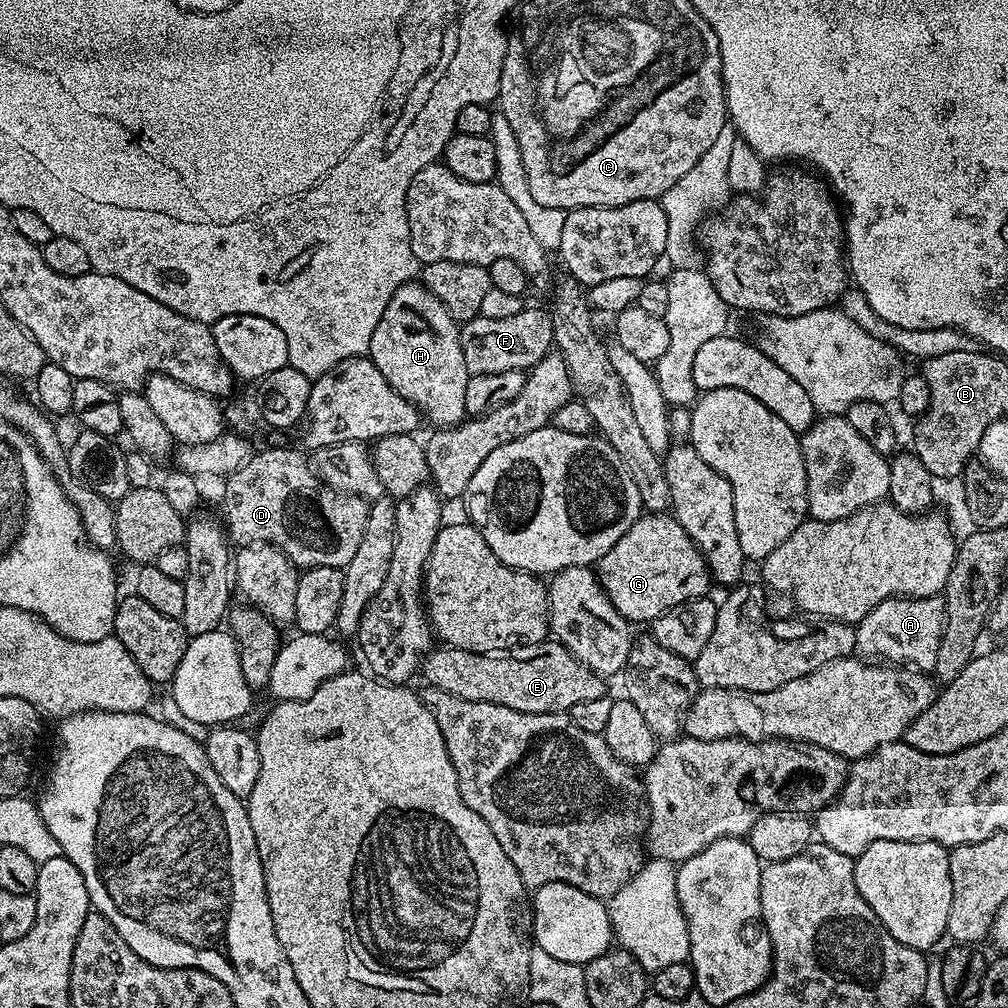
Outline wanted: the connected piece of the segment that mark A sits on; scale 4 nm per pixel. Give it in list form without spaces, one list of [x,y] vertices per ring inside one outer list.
[[[894,596],[884,600],[855,625],[856,652],[892,666],[911,666],[925,674],[936,667],[944,629],[944,601],[940,596]]]

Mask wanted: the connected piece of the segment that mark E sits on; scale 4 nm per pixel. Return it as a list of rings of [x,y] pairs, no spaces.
[[[555,638],[543,640],[531,649],[530,654],[525,656],[528,656],[525,660],[519,660],[519,655],[516,654],[485,654],[461,648],[436,646],[424,658],[422,676],[428,679],[427,683],[431,687],[446,690],[446,694],[466,698],[470,702],[494,702],[498,706],[510,706],[510,710],[530,714],[567,713],[574,706],[578,706],[578,702],[590,702],[590,698],[602,698],[606,694],[605,677],[591,672],[582,661],[574,658],[574,654],[570,654],[570,650],[566,650],[566,646],[562,646]]]

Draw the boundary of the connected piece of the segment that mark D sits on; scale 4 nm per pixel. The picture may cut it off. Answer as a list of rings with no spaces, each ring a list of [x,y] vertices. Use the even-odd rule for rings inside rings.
[[[292,448],[257,451],[246,466],[226,477],[223,481],[222,520],[226,525],[227,539],[236,546],[272,544],[286,553],[300,570],[314,566],[342,570],[350,558],[354,558],[362,542],[369,501],[354,494],[334,491],[316,475],[309,457],[300,452]]]

